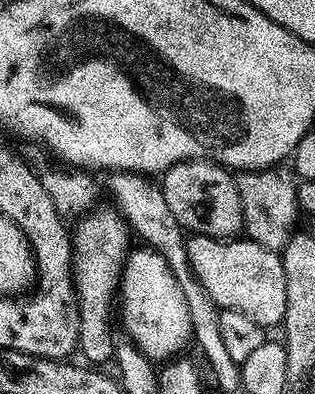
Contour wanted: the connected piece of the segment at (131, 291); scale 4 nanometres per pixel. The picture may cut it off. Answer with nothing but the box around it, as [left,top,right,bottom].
[119,248,194,363]

